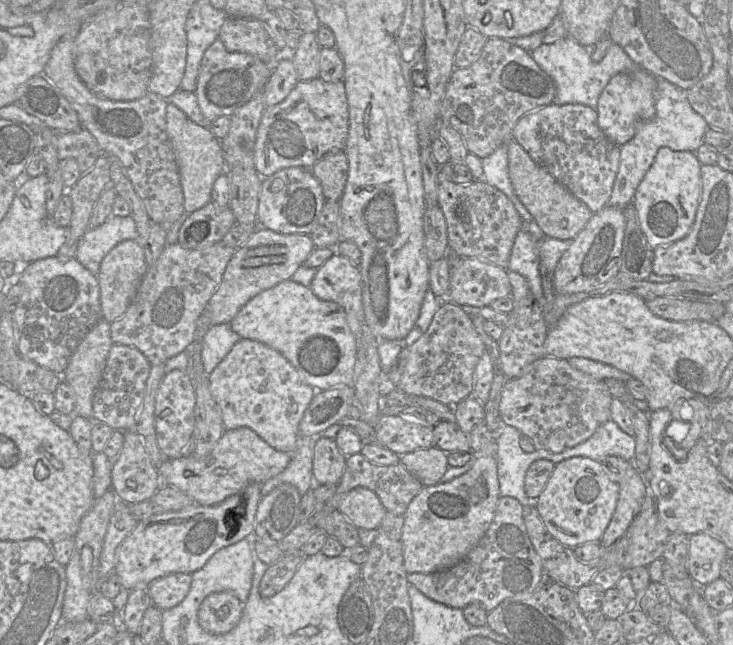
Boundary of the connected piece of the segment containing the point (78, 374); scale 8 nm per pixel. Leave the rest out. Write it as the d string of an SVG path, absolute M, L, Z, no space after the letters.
M101 319L88 331L73 352L62 377L71 385L76 394L74 415L93 419L93 396L101 380L112 345L110 323Z

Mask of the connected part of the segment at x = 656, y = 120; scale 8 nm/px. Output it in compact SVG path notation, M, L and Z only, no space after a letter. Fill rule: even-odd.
M657 79L655 116L640 124L634 137L619 146L619 169L607 204L623 209L632 203L636 189L654 162L659 148L668 147L674 151L696 152L704 143L704 136L708 129L706 120L689 104L685 90L667 80Z

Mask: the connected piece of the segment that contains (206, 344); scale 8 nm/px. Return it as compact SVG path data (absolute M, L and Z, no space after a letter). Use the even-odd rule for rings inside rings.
M218 324L211 326L203 338L201 360L207 375L211 374L214 368L224 359L233 346L240 341L241 337L234 332L230 324Z

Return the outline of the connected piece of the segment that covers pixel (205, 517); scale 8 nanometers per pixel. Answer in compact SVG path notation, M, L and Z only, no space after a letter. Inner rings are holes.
M249 483L238 493L227 497L221 503L214 506L202 506L192 504L182 510L173 512L156 513L148 519L139 521L133 531L120 545L113 573L118 576L122 588L132 590L138 586L148 586L153 580L172 573L189 573L201 569L205 563L218 550L236 544L244 538L253 538L255 519L261 496L261 484ZM243 502L243 515L237 517L236 509ZM229 520L235 529L229 532Z

